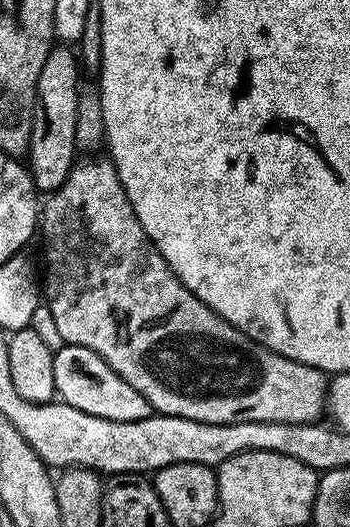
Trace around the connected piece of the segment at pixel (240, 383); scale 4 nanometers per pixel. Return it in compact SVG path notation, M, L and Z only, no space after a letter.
M79 158L71 167L71 172L65 178L62 186L56 192L50 193L41 204L41 236L43 232L43 256L47 259L47 278L45 274L45 305L53 314L53 321L57 324L57 331L61 334L64 344L76 344L91 348L137 394L149 402L149 406L161 416L176 416L189 418L193 422L213 422L214 424L233 424L235 422L289 422L290 424L313 424L324 415L327 398L328 377L321 370L313 366L305 366L301 362L293 362L293 358L285 358L257 341L250 340L241 330L229 326L225 318L221 318L201 298L194 296L187 287L173 274L173 270L165 262L165 258L155 249L155 244L145 234L141 222L137 222L137 214L133 214L133 206L127 197L125 186L121 186L121 178L115 169L115 163L109 158Z

